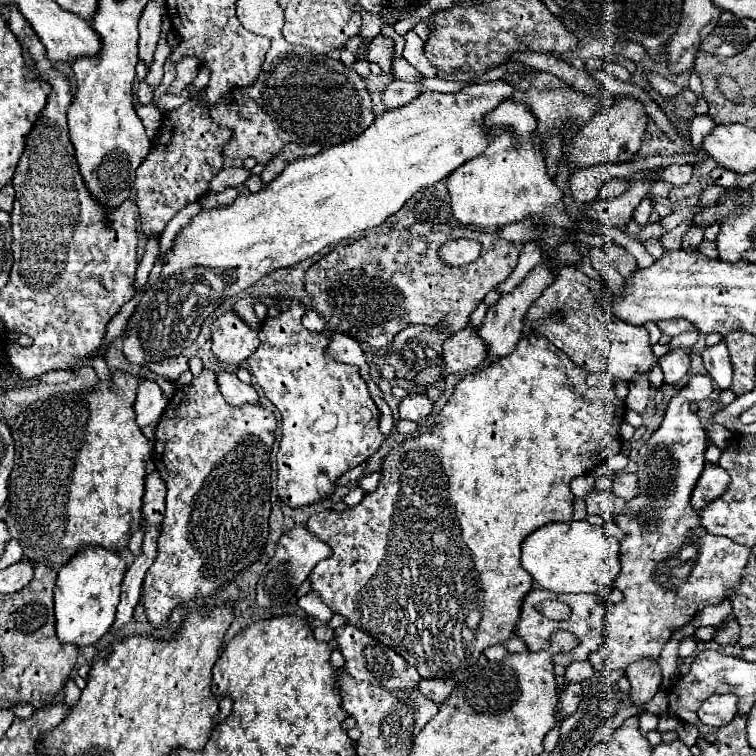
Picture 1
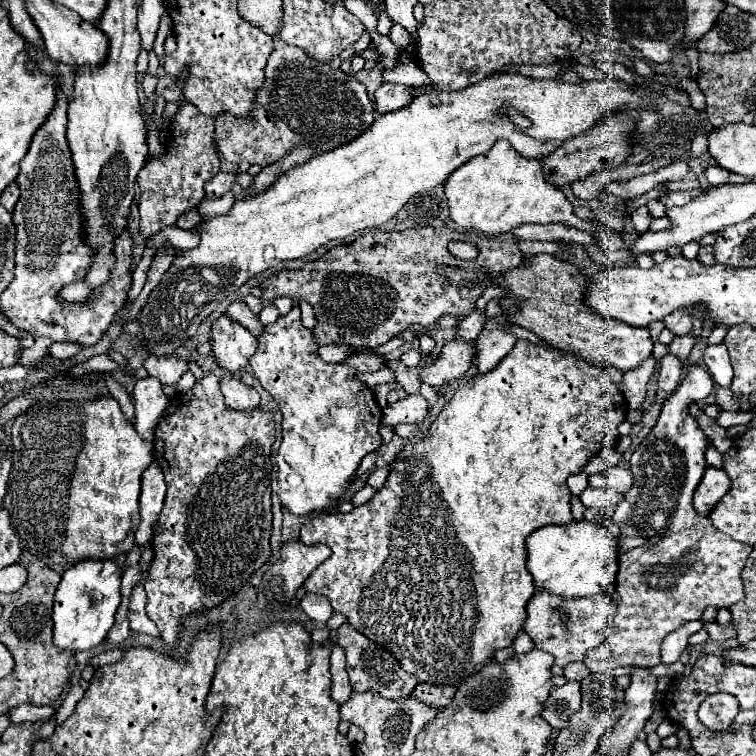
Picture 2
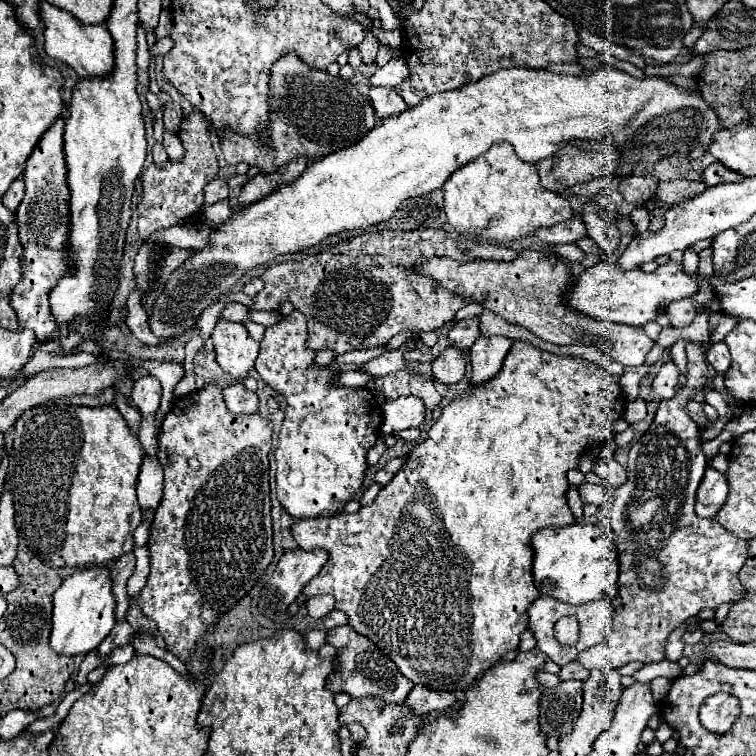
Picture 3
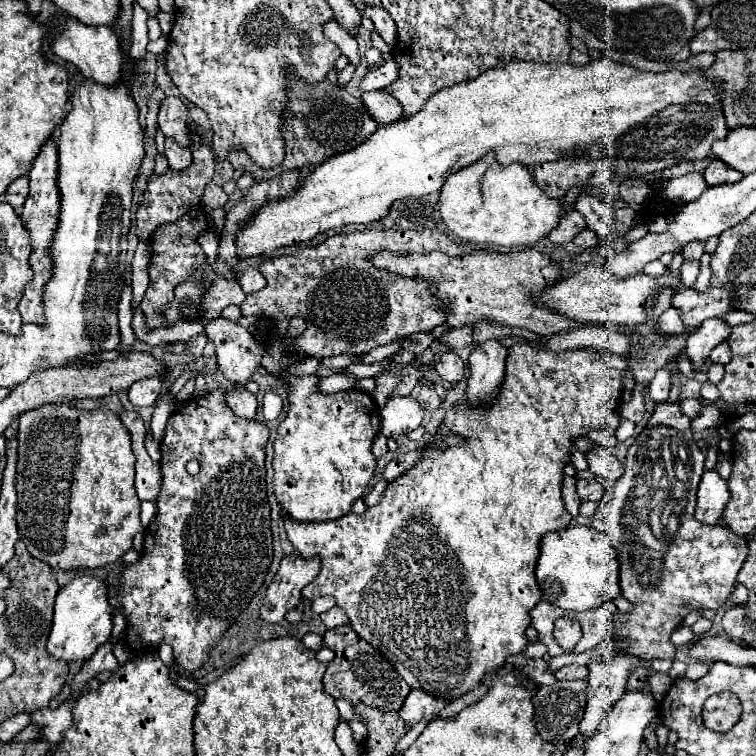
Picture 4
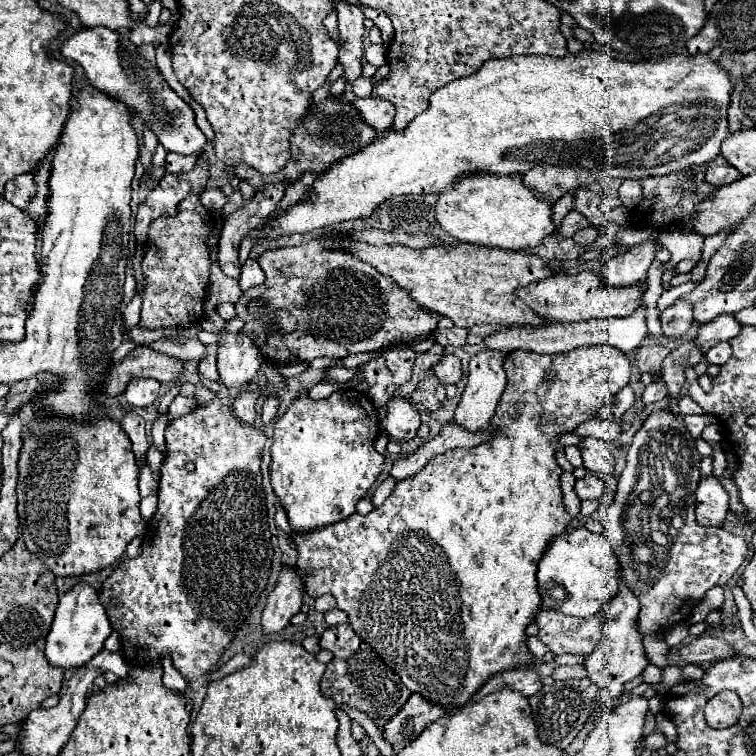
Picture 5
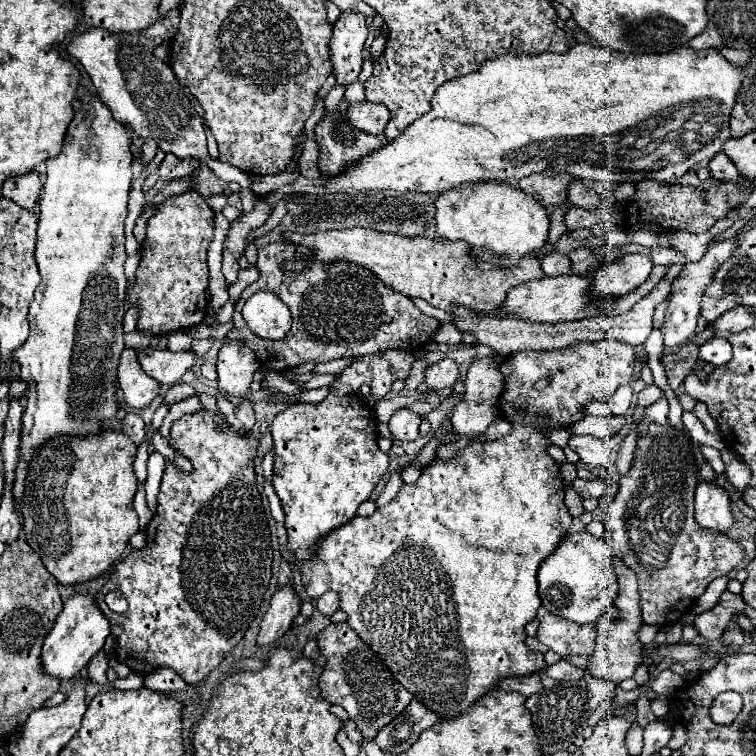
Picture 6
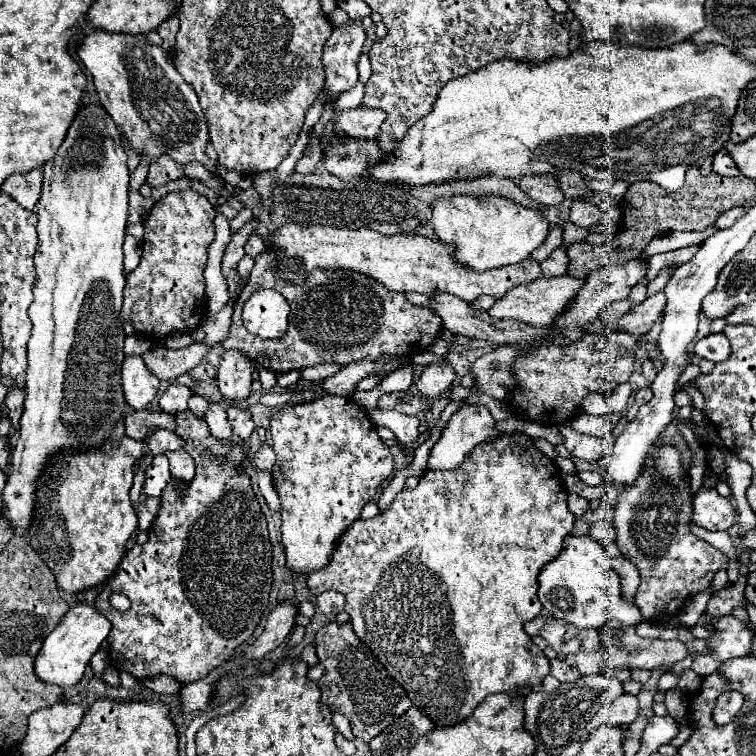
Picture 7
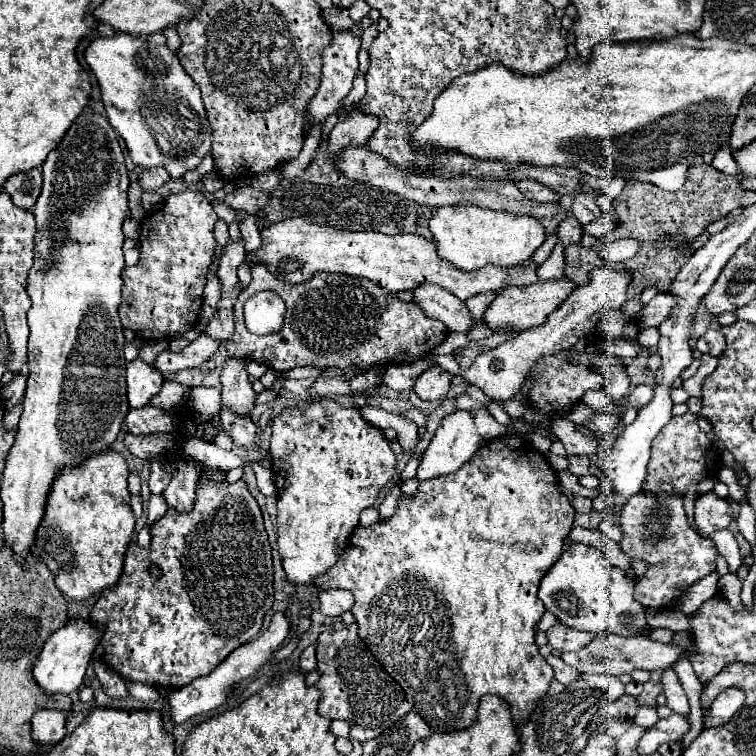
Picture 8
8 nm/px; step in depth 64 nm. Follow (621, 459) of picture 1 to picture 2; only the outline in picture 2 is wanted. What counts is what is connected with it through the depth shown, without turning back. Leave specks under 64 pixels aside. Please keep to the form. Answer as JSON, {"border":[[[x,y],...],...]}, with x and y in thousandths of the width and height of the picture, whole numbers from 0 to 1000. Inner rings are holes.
{"border":[[[799,591],[791,599],[791,603],[800,611],[804,618],[815,616],[820,612],[823,602],[810,591]]]}

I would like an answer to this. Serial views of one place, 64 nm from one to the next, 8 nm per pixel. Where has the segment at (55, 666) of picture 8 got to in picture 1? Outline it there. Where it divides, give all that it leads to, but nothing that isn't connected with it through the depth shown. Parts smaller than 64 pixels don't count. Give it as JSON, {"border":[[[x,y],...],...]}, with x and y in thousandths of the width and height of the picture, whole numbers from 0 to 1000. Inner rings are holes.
{"border":[[[138,722],[108,725],[90,746],[77,757],[71,772],[71,807],[74,807],[74,839],[85,852],[119,854],[132,847],[153,817],[153,802],[159,796],[159,772],[167,757],[167,743],[153,730],[143,730]]]}

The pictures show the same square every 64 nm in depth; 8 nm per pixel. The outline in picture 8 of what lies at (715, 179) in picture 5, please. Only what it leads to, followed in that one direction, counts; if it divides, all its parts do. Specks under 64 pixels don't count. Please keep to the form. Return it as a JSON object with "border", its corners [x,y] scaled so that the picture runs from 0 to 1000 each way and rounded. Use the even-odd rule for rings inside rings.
{"border":[[[958,193],[958,196],[952,196],[952,198],[947,201],[942,220],[944,220],[947,225],[958,228],[958,230],[976,230],[976,228],[979,228],[979,225],[976,225],[976,217],[974,217],[974,212],[971,212],[971,206],[968,206],[968,201],[966,201],[963,193]]]}

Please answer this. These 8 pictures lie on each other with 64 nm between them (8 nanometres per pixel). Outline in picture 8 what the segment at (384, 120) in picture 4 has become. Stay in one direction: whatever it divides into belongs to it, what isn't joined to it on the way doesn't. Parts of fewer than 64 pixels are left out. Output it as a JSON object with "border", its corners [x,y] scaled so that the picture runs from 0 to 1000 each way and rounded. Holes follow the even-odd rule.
{"border":[[[474,143],[463,146],[460,153],[455,159],[447,159],[447,164],[439,169],[434,204],[439,206],[439,201],[444,201],[444,196],[455,196],[455,190],[484,190],[500,164],[500,153],[481,151]]]}

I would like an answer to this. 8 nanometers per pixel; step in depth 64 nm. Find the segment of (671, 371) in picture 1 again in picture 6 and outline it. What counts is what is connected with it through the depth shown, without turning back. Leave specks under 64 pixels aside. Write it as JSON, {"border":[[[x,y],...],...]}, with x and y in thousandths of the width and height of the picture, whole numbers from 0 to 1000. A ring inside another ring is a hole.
{"border":[[[862,508],[862,511],[854,511],[854,513],[844,521],[844,534],[847,534],[849,540],[854,540],[854,537],[860,537],[862,532],[868,532],[873,524],[876,524],[876,521],[873,521],[873,513],[868,513],[865,508]]]}

